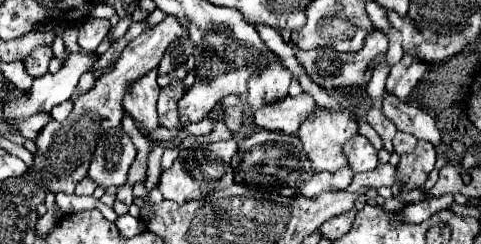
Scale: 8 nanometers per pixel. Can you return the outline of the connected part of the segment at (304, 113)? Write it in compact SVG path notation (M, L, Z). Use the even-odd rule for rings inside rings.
M301 93L297 97L285 97L279 103L265 103L265 107L259 107L253 113L253 123L267 131L295 133L315 107L315 99L307 93Z

